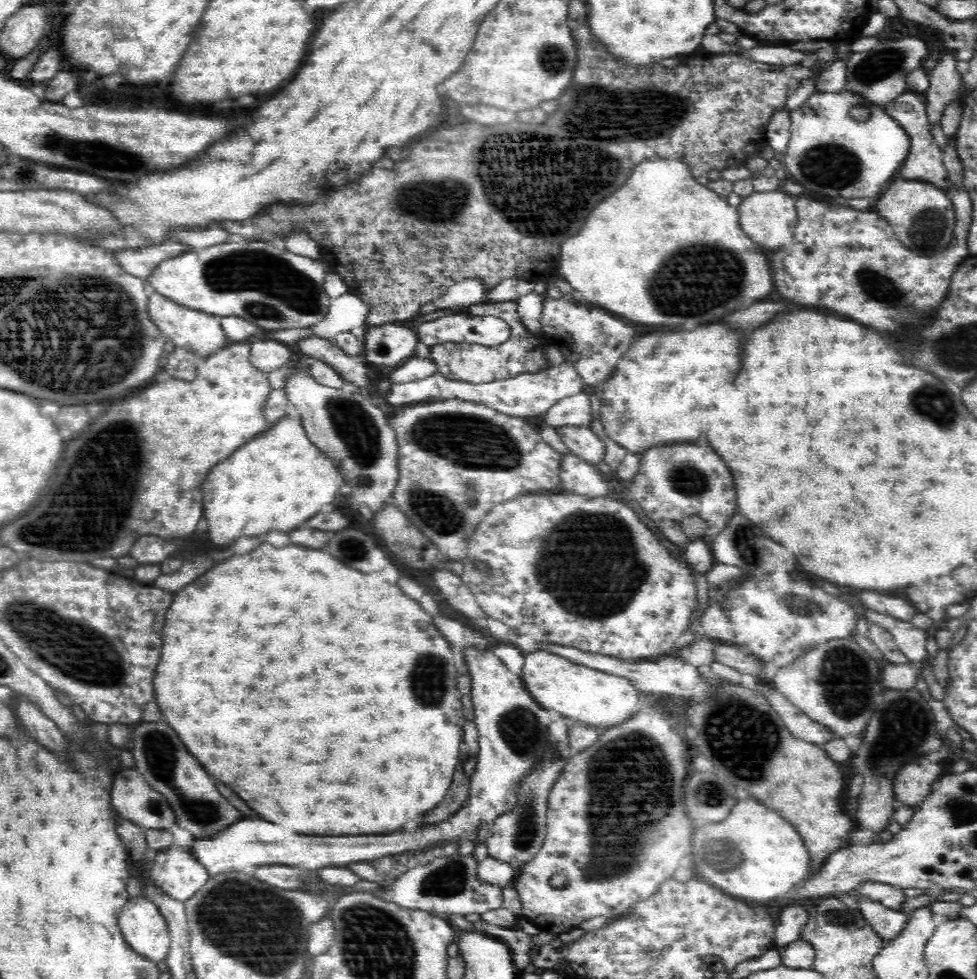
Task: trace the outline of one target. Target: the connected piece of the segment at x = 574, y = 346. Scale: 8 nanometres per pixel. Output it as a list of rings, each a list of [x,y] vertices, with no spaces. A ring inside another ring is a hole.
[[[546,293],[540,315],[541,333],[556,346],[583,378],[586,384],[597,386],[616,370],[618,362],[636,338],[634,326],[628,326],[623,317],[618,317],[598,306],[585,304],[579,298],[571,301],[571,297],[553,298]]]

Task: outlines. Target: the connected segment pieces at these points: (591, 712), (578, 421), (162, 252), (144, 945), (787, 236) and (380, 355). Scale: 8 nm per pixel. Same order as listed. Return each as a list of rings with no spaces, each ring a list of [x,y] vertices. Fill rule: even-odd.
[[[554,651],[525,652],[521,684],[537,705],[590,727],[612,727],[641,710],[639,691],[628,679],[576,664]]]
[[[580,391],[559,400],[544,413],[544,418],[552,427],[589,426],[592,422],[590,395]]]
[[[166,242],[166,246],[160,244],[156,246],[156,250],[140,250],[140,254],[120,254],[120,258],[116,260],[128,274],[146,280],[156,266],[168,259],[182,256],[190,250],[192,247],[184,243]]]
[[[150,898],[129,899],[120,912],[119,926],[132,950],[155,963],[166,959],[171,946],[169,926]]]
[[[783,188],[772,192],[756,192],[748,194],[739,204],[739,222],[742,230],[765,251],[781,250],[792,244],[793,229],[797,224],[796,199]]]
[[[396,321],[367,330],[363,343],[366,342],[366,358],[372,364],[398,366],[415,356],[418,341],[414,327]]]

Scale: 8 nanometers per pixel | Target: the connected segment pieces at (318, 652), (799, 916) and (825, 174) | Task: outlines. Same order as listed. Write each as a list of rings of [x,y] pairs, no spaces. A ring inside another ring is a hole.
[[[262,542],[250,554],[232,556],[230,560],[198,576],[192,584],[176,594],[166,614],[162,632],[162,660],[154,676],[156,702],[166,724],[176,730],[188,752],[196,756],[204,770],[216,780],[228,784],[242,800],[246,800],[252,810],[260,814],[260,818],[288,826],[298,834],[350,836],[396,832],[406,822],[420,820],[428,810],[442,802],[452,784],[456,762],[460,762],[460,734],[464,734],[466,718],[460,702],[461,692],[456,688],[455,661],[458,653],[446,644],[444,638],[438,636],[432,616],[416,600],[408,598],[392,582],[376,588],[368,584],[366,578],[378,576],[344,566],[322,550],[310,550],[296,544],[273,546]]]
[[[788,904],[776,922],[775,945],[780,949],[800,940],[800,932],[808,924],[809,913],[802,904]]]
[[[846,88],[840,91],[816,91],[799,109],[790,113],[790,140],[784,154],[783,166],[787,168],[793,182],[802,184],[803,188],[814,194],[824,194],[832,198],[842,196],[844,202],[846,198],[872,198],[894,180],[911,148],[911,138],[895,118],[863,95]],[[857,104],[869,108],[873,117],[866,120],[853,118],[850,110]]]

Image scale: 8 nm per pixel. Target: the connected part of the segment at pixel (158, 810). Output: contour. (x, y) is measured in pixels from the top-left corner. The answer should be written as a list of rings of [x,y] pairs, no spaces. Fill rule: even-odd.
[[[122,768],[114,776],[112,784],[111,803],[117,810],[117,813],[124,819],[142,826],[146,829],[166,829],[174,828],[176,820],[174,820],[172,808],[168,802],[148,785],[144,775],[140,774],[136,768]]]

